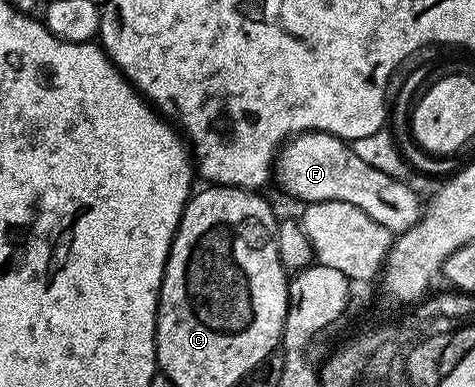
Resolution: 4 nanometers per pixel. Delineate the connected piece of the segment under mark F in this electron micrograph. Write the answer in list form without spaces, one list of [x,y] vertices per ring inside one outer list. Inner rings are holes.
[[[303,131],[300,135],[288,138],[287,142],[279,148],[275,161],[273,164],[273,179],[274,182],[279,182],[279,187],[283,191],[288,191],[295,199],[300,199],[300,204],[306,205],[309,203],[320,203],[321,201],[345,201],[349,205],[357,205],[357,209],[361,209],[361,213],[367,214],[369,217],[373,217],[373,221],[377,221],[377,225],[385,225],[385,229],[389,229],[393,233],[400,231],[408,231],[410,227],[419,220],[419,216],[422,215],[424,204],[419,203],[419,195],[408,184],[409,182],[402,179],[394,179],[393,176],[387,176],[385,173],[381,173],[378,169],[373,169],[368,162],[361,161],[357,157],[357,153],[354,152],[352,144],[336,137],[336,135],[330,135],[324,131]]]

